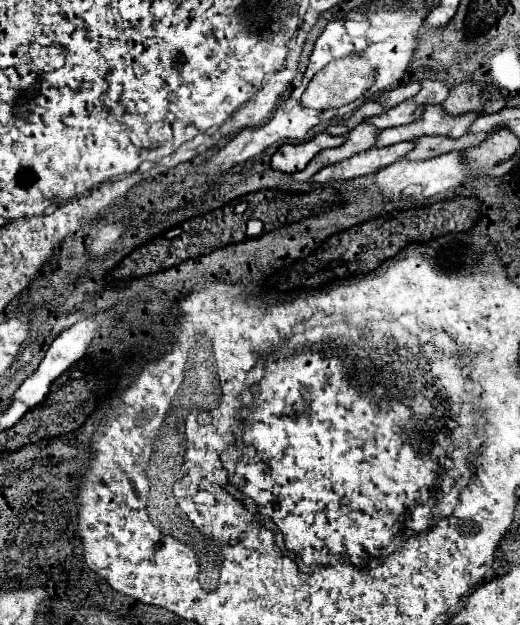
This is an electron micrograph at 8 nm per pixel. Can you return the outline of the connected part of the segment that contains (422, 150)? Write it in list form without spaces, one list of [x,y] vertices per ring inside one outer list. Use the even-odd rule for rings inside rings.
[[[425,136],[425,138],[417,138],[413,144],[413,150],[405,156],[405,160],[429,160],[433,156],[441,156],[447,152],[463,152],[467,148],[477,146],[479,142],[483,142],[485,136],[461,136],[457,140],[447,140],[443,136]]]

